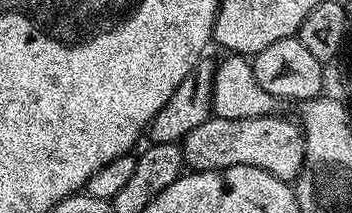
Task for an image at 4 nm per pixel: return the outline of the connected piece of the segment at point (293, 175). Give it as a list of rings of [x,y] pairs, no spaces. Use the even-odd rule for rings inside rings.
[[[216,115],[199,123],[180,142],[181,152],[185,155],[186,166],[202,173],[212,169],[226,169],[250,165],[259,167],[280,181],[296,182],[305,162],[305,133],[296,120],[289,117],[252,117],[251,119],[223,119]]]

